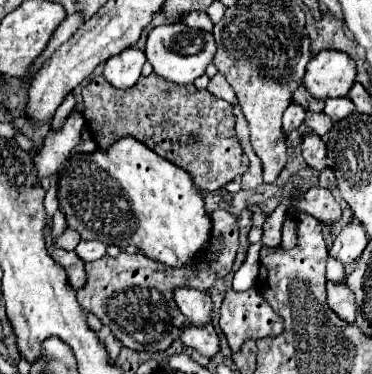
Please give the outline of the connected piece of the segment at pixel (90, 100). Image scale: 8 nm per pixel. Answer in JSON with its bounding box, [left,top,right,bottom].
[82,74,248,192]

